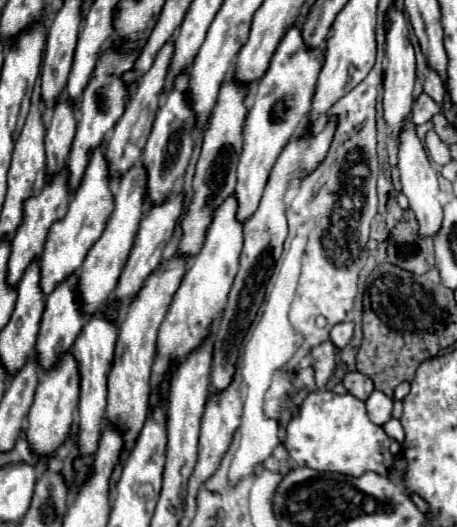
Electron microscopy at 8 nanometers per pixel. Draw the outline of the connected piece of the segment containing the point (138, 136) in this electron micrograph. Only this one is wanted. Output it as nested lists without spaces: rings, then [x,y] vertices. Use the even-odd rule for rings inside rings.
[[[167,41],[161,47],[161,51],[157,53],[157,57],[153,61],[153,67],[137,81],[137,89],[135,89],[135,93],[131,93],[131,101],[127,101],[125,113],[121,115],[121,119],[113,127],[113,133],[111,133],[109,141],[107,141],[107,159],[109,159],[109,165],[111,165],[111,173],[115,177],[121,177],[131,165],[139,163],[139,159],[141,159],[145,141],[147,141],[147,137],[151,133],[159,103],[163,99],[165,77],[167,77],[169,67],[171,67],[171,59],[173,59],[173,41]]]

